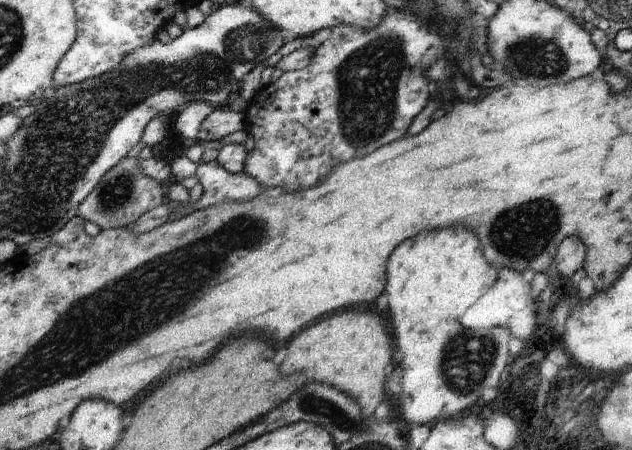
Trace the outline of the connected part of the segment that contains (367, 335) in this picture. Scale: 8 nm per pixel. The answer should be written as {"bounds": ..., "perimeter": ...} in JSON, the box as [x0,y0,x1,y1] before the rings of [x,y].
{"bounds":[280,308,396,416],"perimeter":[[[363,308],[362,310],[346,310],[340,314],[334,314],[330,318],[324,318],[322,322],[302,330],[288,346],[288,358],[280,366],[284,374],[294,374],[300,371],[310,371],[315,374],[315,381],[329,384],[339,388],[342,392],[357,399],[363,408],[364,416],[374,414],[374,410],[380,406],[386,394],[386,378],[394,372],[394,361],[396,361],[396,346],[392,348],[392,340],[388,334],[388,328],[378,314],[378,310]]]}

